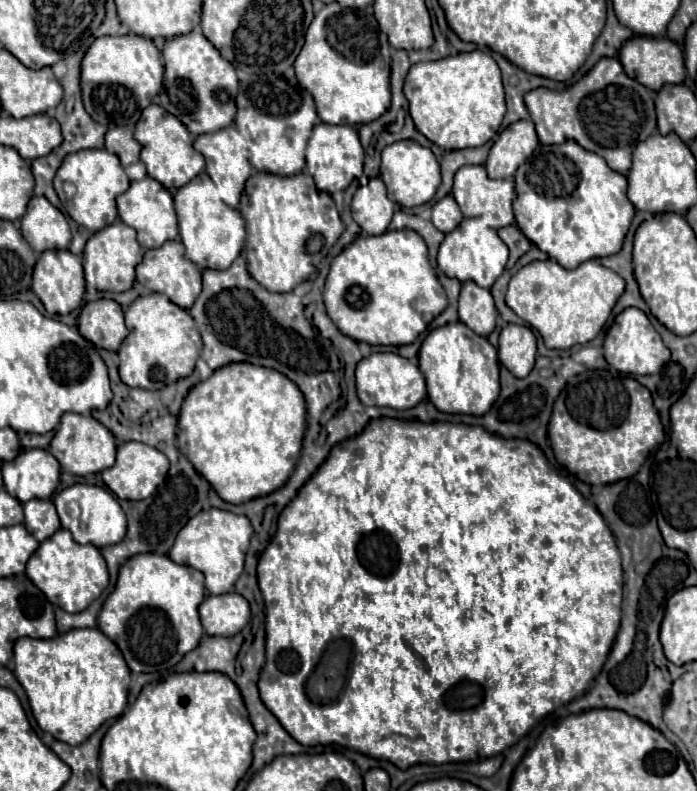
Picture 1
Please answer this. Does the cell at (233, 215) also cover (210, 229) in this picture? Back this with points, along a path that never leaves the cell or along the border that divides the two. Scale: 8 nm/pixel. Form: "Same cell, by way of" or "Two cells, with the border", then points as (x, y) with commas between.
Same cell, by way of (222, 225)

